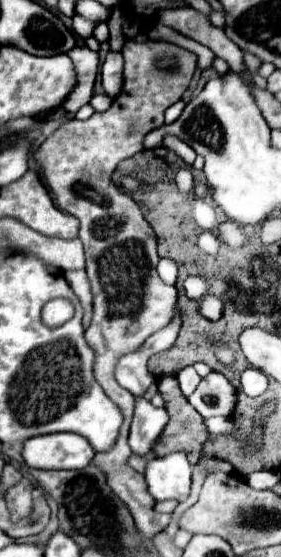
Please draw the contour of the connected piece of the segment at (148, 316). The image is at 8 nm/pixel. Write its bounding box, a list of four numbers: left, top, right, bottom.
[33,39,197,537]

